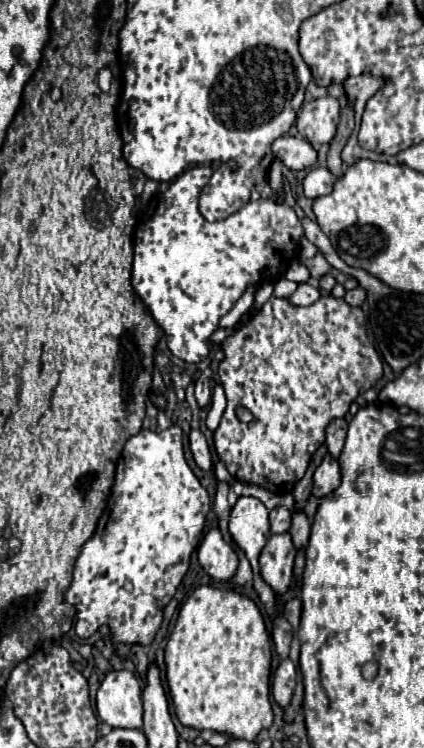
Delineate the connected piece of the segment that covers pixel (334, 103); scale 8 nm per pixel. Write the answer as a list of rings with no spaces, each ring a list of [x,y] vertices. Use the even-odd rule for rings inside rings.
[[[325,96],[303,104],[297,112],[297,130],[311,144],[331,142],[339,124],[339,100]]]

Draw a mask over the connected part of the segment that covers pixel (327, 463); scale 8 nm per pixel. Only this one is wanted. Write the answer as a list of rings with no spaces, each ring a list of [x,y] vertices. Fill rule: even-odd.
[[[325,456],[323,462],[319,464],[319,468],[313,474],[313,490],[311,490],[311,494],[321,500],[329,492],[333,492],[339,486],[339,482],[341,482],[341,476],[339,476],[337,460],[331,460],[329,456]]]

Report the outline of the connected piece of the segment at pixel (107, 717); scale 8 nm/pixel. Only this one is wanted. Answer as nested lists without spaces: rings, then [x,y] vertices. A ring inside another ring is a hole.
[[[111,670],[97,692],[97,714],[111,728],[141,728],[143,700],[139,680],[129,670]]]

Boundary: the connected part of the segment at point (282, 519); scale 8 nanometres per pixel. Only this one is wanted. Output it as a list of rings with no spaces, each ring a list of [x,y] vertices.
[[[275,506],[269,514],[271,518],[271,532],[273,534],[283,534],[291,526],[291,510],[285,506]]]

